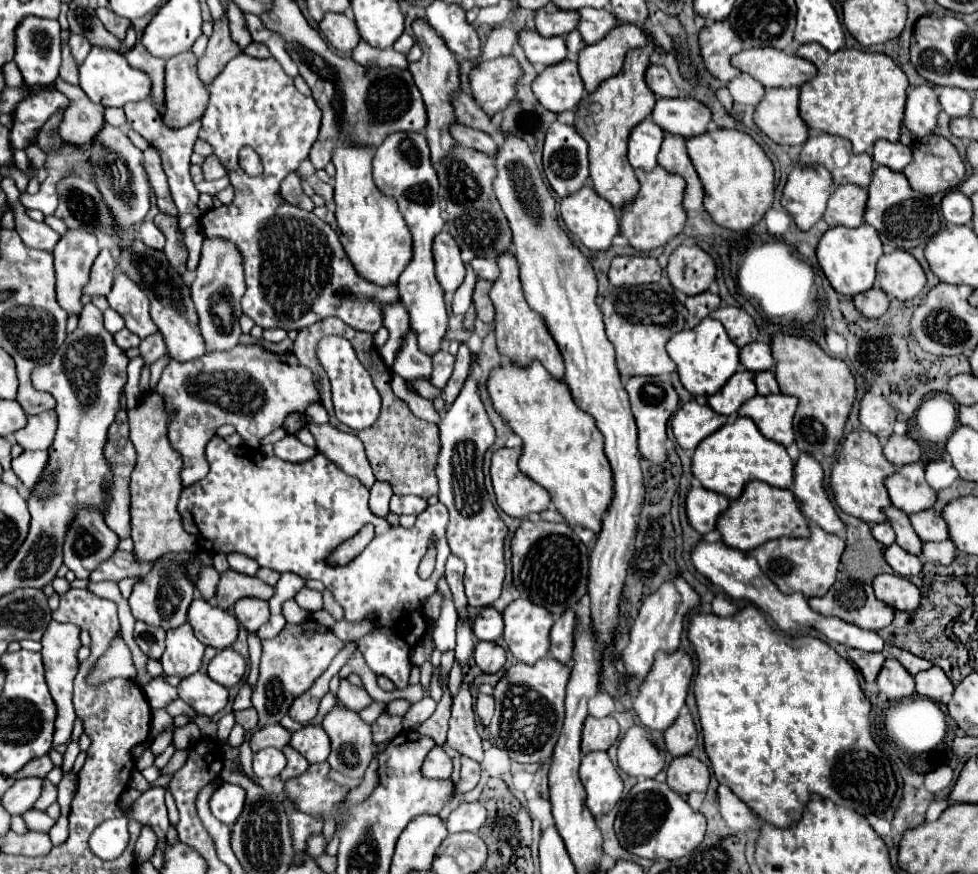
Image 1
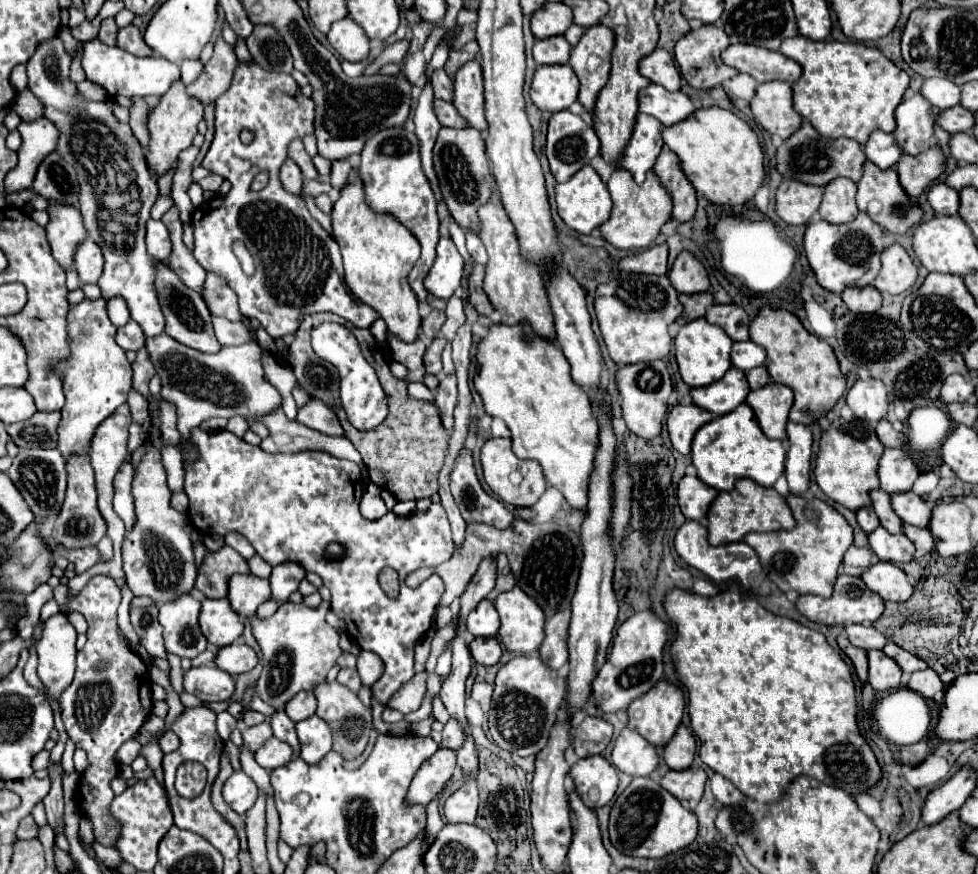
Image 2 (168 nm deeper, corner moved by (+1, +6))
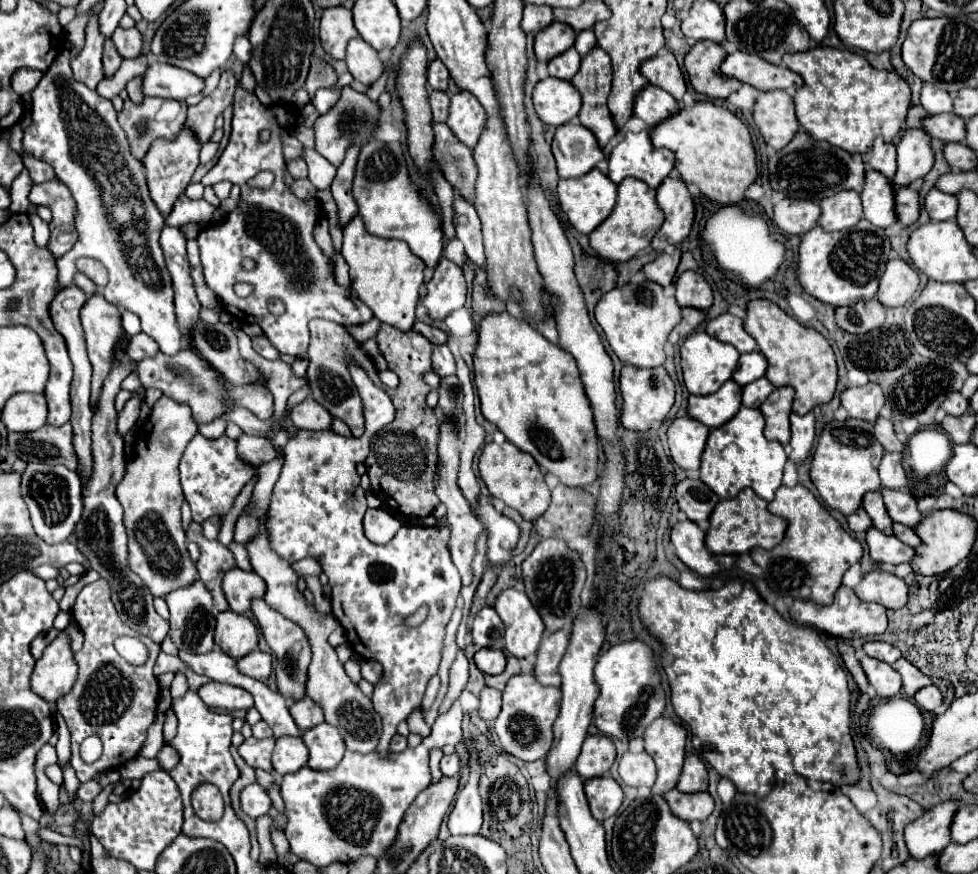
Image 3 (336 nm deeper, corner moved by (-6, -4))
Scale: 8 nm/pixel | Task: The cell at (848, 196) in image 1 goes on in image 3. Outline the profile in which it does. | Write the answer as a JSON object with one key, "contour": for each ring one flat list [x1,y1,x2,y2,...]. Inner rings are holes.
{"contour":[[837,192,821,202,821,210,823,214,819,218,819,226,823,226,827,232,851,228,863,218,861,198,857,192]]}

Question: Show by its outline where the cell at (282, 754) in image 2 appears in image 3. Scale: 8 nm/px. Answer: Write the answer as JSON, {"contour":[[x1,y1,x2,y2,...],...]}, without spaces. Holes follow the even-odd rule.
{"contour":[[283,736,277,738,275,750,273,750,273,770,281,776,297,772,307,764,307,748,301,738]]}

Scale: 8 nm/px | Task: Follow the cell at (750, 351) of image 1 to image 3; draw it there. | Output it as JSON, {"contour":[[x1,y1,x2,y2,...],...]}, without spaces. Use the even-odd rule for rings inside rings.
{"contour":[[749,352,749,354,741,354,739,358,739,366,733,374,733,380,739,384,739,386,745,386,761,376,765,376,767,372,767,360,761,352]]}

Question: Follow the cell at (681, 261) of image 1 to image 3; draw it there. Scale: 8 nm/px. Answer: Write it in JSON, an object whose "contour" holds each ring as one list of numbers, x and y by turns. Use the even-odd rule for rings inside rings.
{"contour":[[685,270,675,284,675,298,681,306,691,306,699,310,709,310,713,304,713,292,707,280,693,270]]}

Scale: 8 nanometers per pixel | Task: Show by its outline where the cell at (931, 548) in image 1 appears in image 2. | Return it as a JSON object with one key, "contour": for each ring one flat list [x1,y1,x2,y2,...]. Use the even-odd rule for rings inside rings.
{"contour":[[902,524,902,528,904,528,904,534,910,538,910,542,916,546,916,550,920,554,928,554,934,548,934,538,932,538,930,530,910,526,910,524]]}

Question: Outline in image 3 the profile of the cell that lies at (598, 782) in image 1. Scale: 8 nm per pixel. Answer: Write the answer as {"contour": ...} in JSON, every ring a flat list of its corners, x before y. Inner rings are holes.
{"contour":[[597,776,585,780,585,794,591,806,591,814,599,822,613,816,623,802,623,790,611,776]]}

